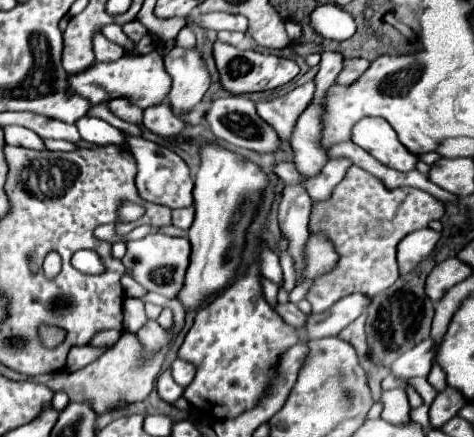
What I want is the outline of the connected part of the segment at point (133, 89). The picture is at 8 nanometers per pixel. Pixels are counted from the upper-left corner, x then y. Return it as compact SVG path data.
M149 52L143 56L131 56L131 58L123 56L115 64L95 62L87 72L81 72L79 76L69 76L69 82L71 82L71 88L75 88L75 92L87 98L91 104L99 104L99 102L107 102L117 96L125 96L143 110L161 104L167 92L171 90L171 78L167 76L163 68L163 56L159 52Z

